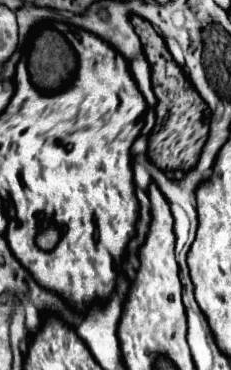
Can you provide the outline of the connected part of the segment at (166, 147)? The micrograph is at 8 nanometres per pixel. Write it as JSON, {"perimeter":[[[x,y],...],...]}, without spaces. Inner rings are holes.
{"perimeter":[[[131,16],[131,24],[135,26],[137,36],[141,38],[143,54],[151,66],[153,92],[159,100],[159,104],[155,108],[155,114],[157,114],[155,128],[153,128],[149,142],[147,142],[147,156],[163,172],[193,170],[193,166],[199,162],[201,148],[203,148],[207,134],[209,134],[211,110],[207,108],[203,98],[195,92],[193,84],[183,74],[183,70],[173,62],[163,38],[159,38],[159,34],[153,30],[153,26],[139,16]]]}

